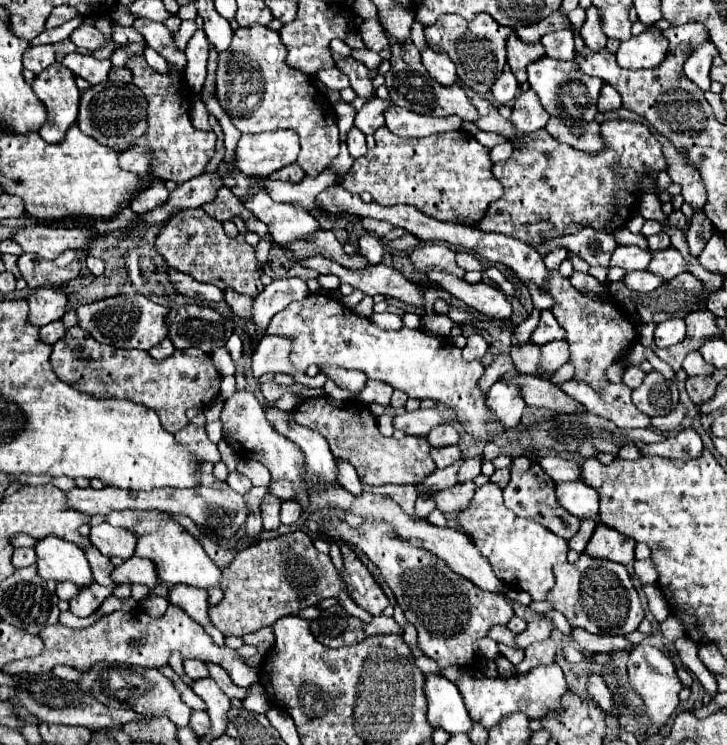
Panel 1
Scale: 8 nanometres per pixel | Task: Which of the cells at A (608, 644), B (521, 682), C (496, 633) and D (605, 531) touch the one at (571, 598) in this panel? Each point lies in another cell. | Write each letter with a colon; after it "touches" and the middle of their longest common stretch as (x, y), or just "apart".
A: touches (597, 633)
B: apart
C: apart
D: touches (606, 559)

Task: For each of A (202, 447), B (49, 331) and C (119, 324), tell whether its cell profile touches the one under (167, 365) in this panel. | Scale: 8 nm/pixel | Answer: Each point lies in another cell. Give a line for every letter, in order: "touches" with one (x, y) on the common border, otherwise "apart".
A: touches (182, 428)
B: touches (61, 337)
C: touches (107, 343)

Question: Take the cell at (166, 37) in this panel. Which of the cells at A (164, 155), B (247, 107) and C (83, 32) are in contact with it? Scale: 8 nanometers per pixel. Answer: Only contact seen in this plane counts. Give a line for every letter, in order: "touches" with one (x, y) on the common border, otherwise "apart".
A: touches (175, 66)
B: apart
C: apart

